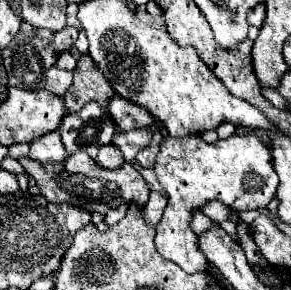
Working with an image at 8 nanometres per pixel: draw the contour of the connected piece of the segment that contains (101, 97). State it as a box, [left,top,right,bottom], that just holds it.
[65,46,115,112]

